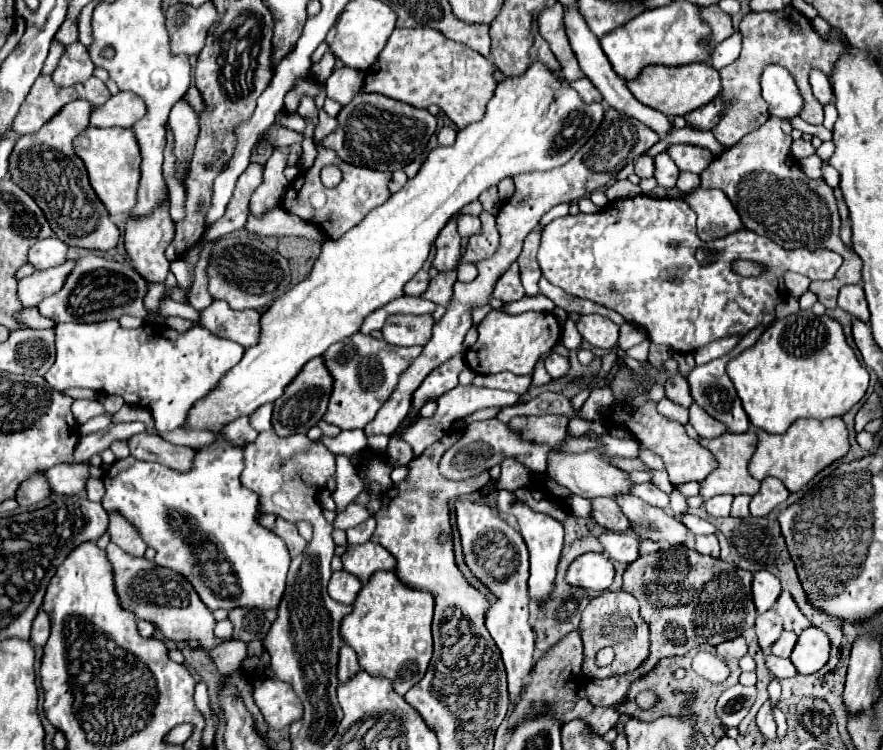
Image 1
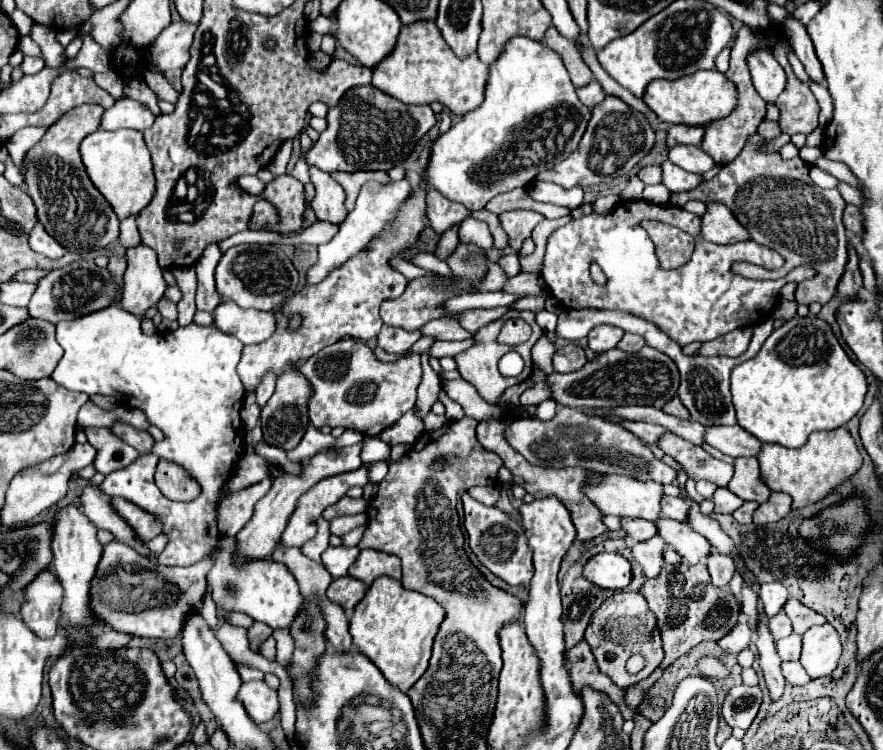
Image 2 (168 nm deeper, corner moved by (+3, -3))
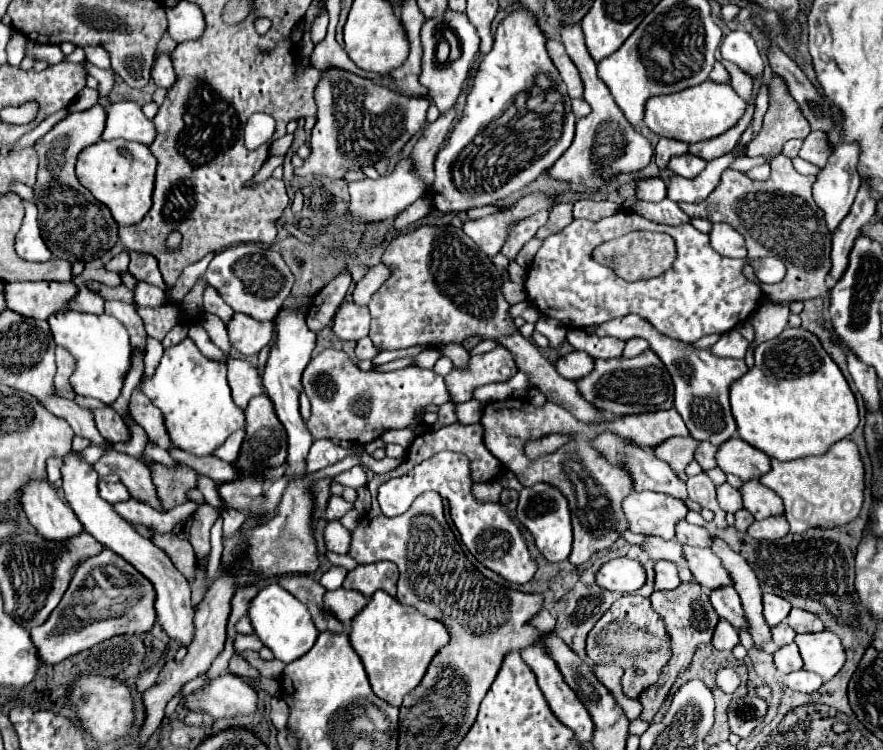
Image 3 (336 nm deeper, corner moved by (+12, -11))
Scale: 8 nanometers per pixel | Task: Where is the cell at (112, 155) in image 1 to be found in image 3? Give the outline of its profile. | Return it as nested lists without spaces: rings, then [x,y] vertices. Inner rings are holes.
[[[124,139],[98,141],[78,155],[76,175],[80,183],[112,211],[118,225],[134,225],[150,211],[156,163],[150,149],[142,143]]]

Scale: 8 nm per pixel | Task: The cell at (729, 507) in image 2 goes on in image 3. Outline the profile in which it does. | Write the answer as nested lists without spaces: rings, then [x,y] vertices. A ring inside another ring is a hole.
[[[724,483],[718,487],[718,505],[726,513],[736,513],[742,509],[742,495],[738,489],[734,489],[730,483]]]

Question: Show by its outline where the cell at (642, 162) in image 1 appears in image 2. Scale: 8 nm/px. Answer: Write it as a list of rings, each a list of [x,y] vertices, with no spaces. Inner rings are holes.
[[[647,165],[647,167],[641,167],[637,177],[645,183],[645,185],[657,185],[661,183],[661,167],[659,165]]]

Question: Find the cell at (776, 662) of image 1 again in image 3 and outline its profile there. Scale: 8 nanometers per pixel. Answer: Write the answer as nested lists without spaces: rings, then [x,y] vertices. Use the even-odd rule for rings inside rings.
[[[796,671],[796,673],[788,673],[784,679],[784,685],[794,689],[794,691],[802,691],[802,693],[816,693],[824,683],[822,677],[818,677],[816,673],[810,671]]]

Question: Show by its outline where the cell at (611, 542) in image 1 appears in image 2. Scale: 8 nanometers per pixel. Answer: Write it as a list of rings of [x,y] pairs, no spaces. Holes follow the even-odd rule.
[[[651,537],[651,541],[639,541],[631,547],[631,555],[633,559],[643,567],[647,577],[657,577],[661,567],[663,567],[663,549],[665,549],[665,541],[661,537]]]

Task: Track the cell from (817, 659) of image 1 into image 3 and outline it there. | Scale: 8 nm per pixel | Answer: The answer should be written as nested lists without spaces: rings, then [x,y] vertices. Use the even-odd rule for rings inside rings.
[[[832,631],[796,635],[794,643],[804,659],[804,669],[818,673],[824,681],[830,681],[846,663],[846,651]]]

